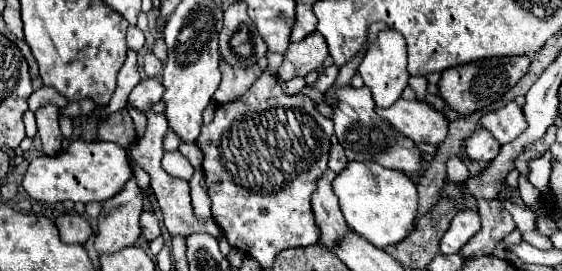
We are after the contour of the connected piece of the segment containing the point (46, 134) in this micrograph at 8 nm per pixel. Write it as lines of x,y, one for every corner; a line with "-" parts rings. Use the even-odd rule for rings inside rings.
45,104
39,110
35,110
37,118
37,130
43,142
43,152
45,154
57,154
61,150
61,128
59,128
59,106

